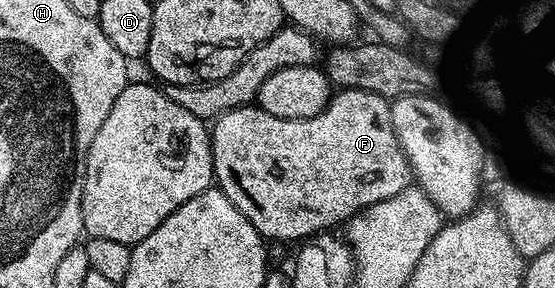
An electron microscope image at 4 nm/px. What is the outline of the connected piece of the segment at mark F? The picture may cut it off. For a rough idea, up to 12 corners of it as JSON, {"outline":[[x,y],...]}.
{"outline":[[387,98],[213,118],[217,188],[271,242],[408,188]]}

